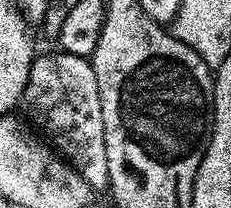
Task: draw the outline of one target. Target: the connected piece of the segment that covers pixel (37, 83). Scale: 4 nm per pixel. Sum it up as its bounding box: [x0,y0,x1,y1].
[20,50,108,189]

